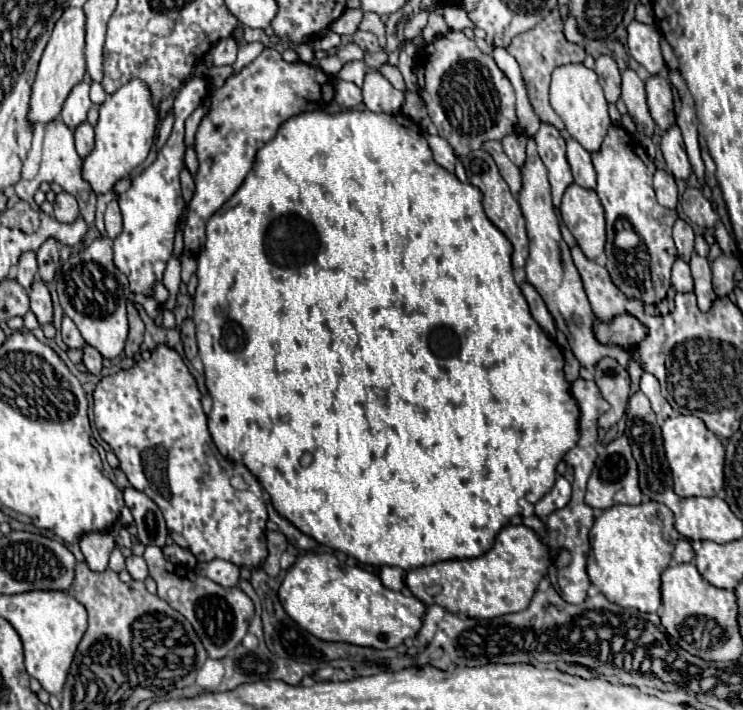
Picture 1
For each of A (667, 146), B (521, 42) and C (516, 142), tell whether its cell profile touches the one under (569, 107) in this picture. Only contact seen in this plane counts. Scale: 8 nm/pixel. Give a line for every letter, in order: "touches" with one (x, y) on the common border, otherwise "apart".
A: apart
B: touches (549, 87)
C: apart

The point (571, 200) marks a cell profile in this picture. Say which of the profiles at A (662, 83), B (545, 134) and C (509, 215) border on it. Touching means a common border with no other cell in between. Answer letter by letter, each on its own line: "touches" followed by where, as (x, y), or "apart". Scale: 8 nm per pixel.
A: apart
B: touches (563, 194)
C: apart

